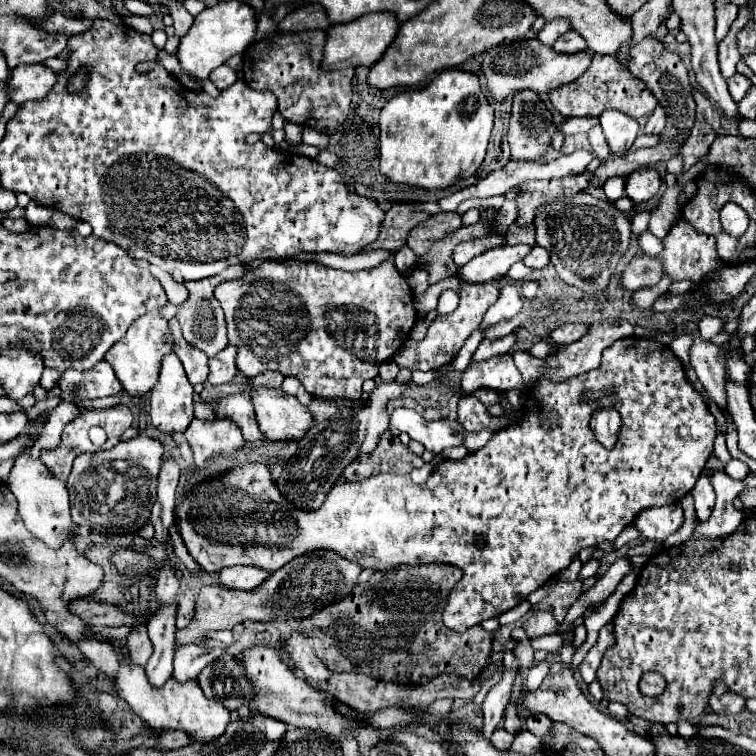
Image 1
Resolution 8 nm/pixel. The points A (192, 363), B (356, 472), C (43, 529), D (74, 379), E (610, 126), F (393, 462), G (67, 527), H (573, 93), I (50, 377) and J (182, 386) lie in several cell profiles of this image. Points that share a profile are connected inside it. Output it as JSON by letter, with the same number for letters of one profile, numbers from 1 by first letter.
{"A":1,"B":2,"C":3,"D":4,"E":5,"F":2,"G":3,"H":6,"I":7,"J":8}

